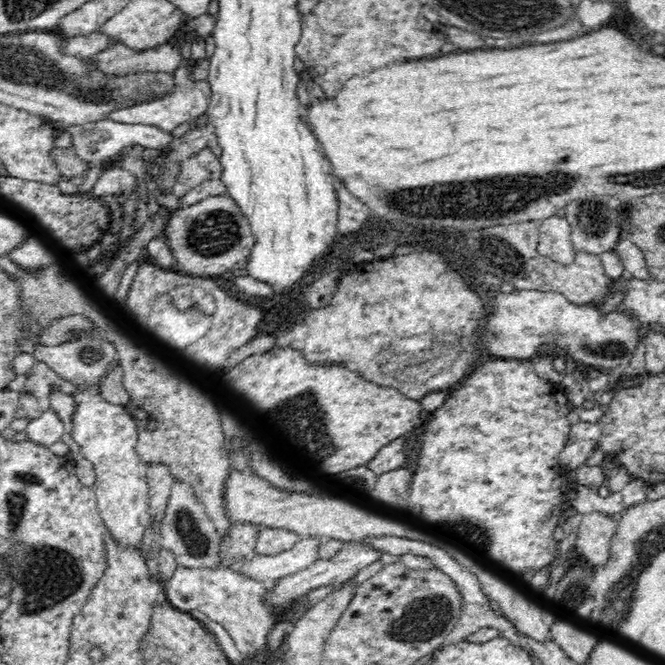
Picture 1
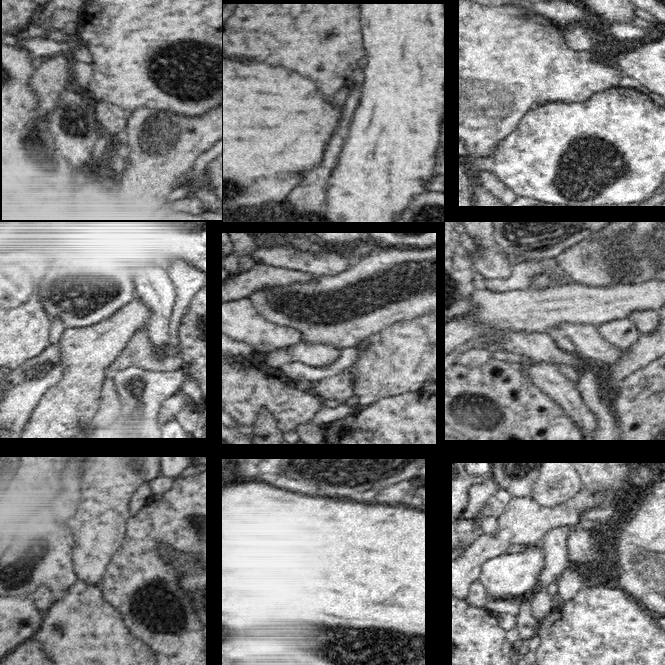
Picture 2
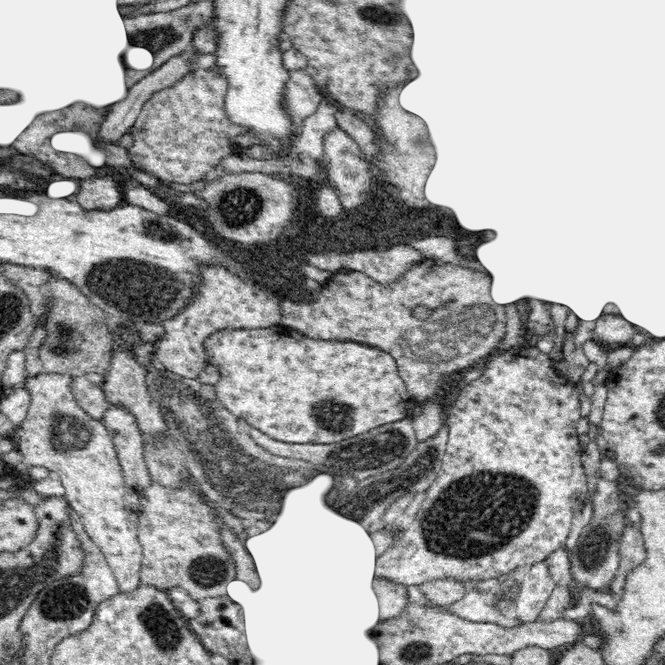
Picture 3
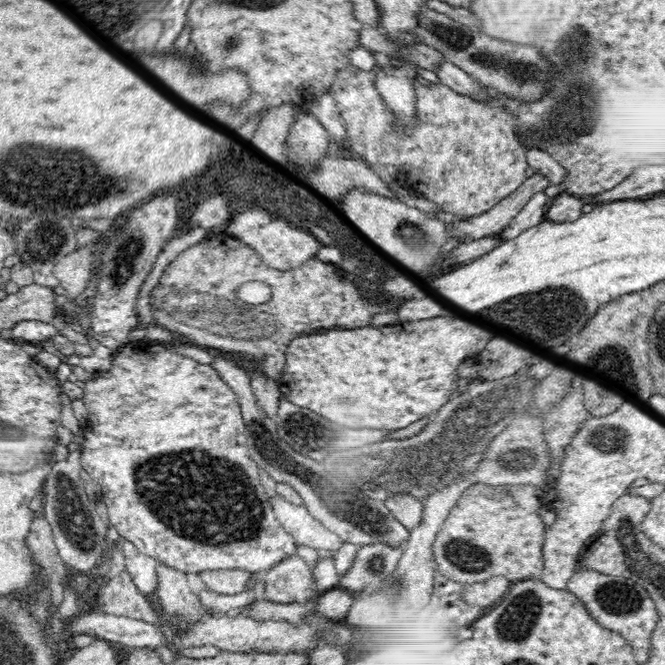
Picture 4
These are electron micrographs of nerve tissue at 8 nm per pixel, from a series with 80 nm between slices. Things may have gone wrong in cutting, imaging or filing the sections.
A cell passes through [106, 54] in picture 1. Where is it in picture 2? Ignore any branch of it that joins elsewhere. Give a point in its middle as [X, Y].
[236, 287]

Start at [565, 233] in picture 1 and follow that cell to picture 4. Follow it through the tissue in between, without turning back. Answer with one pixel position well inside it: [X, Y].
[73, 273]

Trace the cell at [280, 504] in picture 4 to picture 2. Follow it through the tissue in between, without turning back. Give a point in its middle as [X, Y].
[587, 340]

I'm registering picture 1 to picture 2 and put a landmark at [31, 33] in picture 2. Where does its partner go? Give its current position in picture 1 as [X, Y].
[625, 492]

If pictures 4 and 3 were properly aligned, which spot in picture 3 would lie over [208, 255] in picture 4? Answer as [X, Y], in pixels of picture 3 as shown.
[450, 274]

